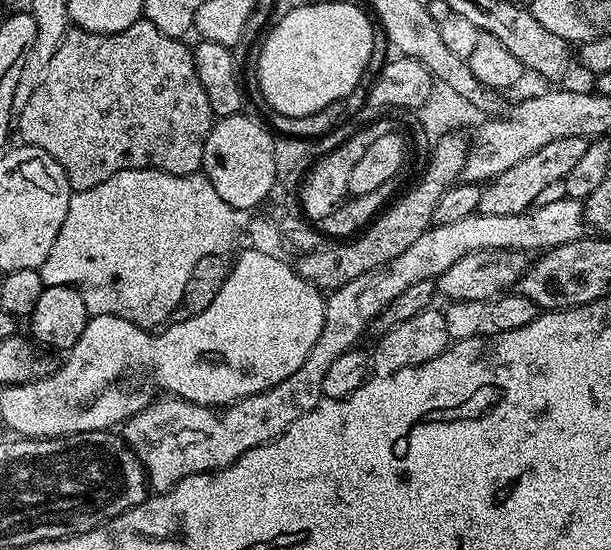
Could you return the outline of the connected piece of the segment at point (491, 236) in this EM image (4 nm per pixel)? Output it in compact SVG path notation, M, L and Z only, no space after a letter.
M563 196L558 202L546 202L546 206L533 207L520 214L486 214L478 210L466 218L461 218L459 222L433 224L422 234L422 238L418 238L418 242L413 242L407 250L402 250L402 254L398 254L398 258L390 258L390 262L354 278L354 282L346 282L346 286L335 289L325 299L322 334L318 338L318 342L314 342L314 350L310 350L306 362L302 362L302 366L298 366L298 370L294 370L294 374L290 374L290 378L282 378L282 382L278 382L278 386L270 386L258 394L247 396L237 400L234 404L227 405L221 411L224 412L221 416L216 413L219 411L215 407L206 404L195 404L179 398L153 399L152 403L146 405L141 412L124 421L122 425L124 443L140 459L147 483L150 485L151 491L156 494L169 492L179 480L190 474L215 472L218 468L230 466L235 460L242 458L242 454L246 454L246 450L254 450L254 446L262 446L266 442L278 438L283 432L290 430L290 426L294 422L298 422L298 418L302 418L302 414L310 414L310 410L318 407L322 399L322 378L326 378L326 370L330 370L334 358L338 358L338 354L346 354L351 348L357 347L361 343L359 341L360 335L364 331L366 333L369 331L372 321L379 316L381 310L390 306L390 302L394 302L394 298L398 298L398 294L402 294L402 290L414 286L414 282L436 280L443 272L450 270L450 266L454 266L454 262L458 262L458 258L466 258L466 254L478 250L509 248L510 250L536 254L541 250L557 248L566 242L583 240L585 236L584 205L581 201L573 200L571 196Z

